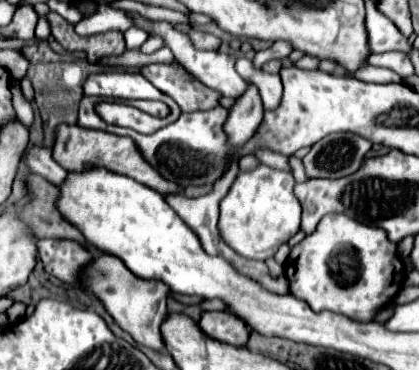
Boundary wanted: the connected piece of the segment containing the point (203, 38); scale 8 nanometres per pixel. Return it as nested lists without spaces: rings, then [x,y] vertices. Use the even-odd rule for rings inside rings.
[[[175,25],[175,27],[183,29],[185,33],[189,33],[189,35],[193,37],[193,45],[197,45],[197,49],[217,49],[219,43],[221,43],[217,37],[213,37],[213,35],[209,35],[209,33],[195,31],[195,29],[187,27],[187,25]]]

